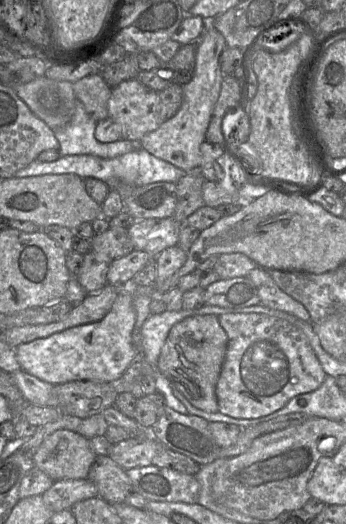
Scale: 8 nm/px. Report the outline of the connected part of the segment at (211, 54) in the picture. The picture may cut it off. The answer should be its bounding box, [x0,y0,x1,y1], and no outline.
[139,26,227,172]

